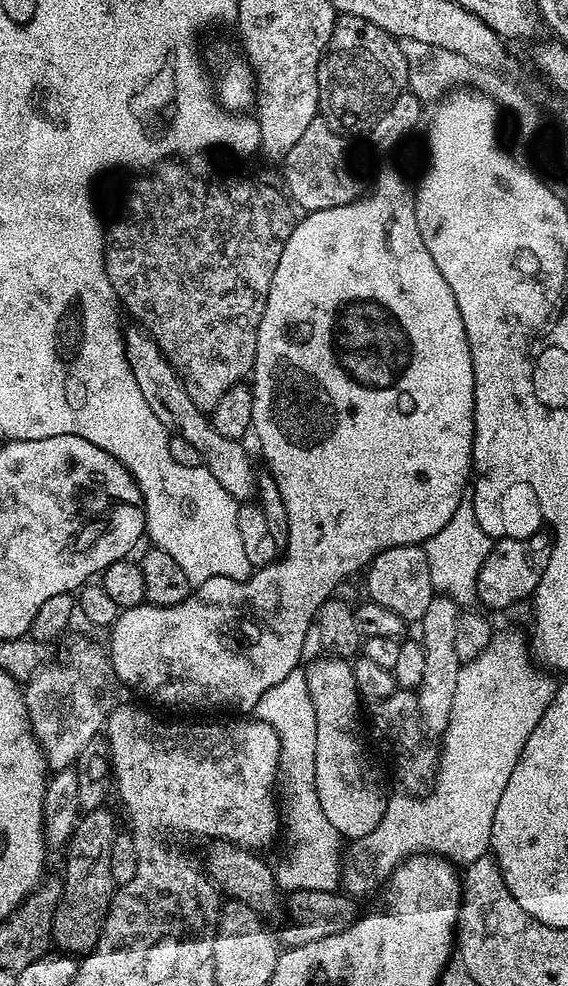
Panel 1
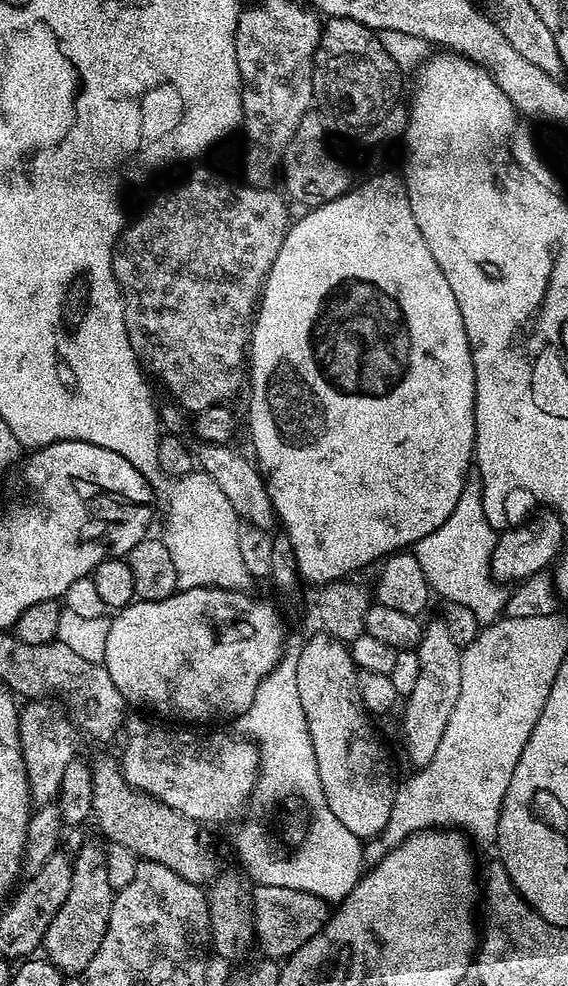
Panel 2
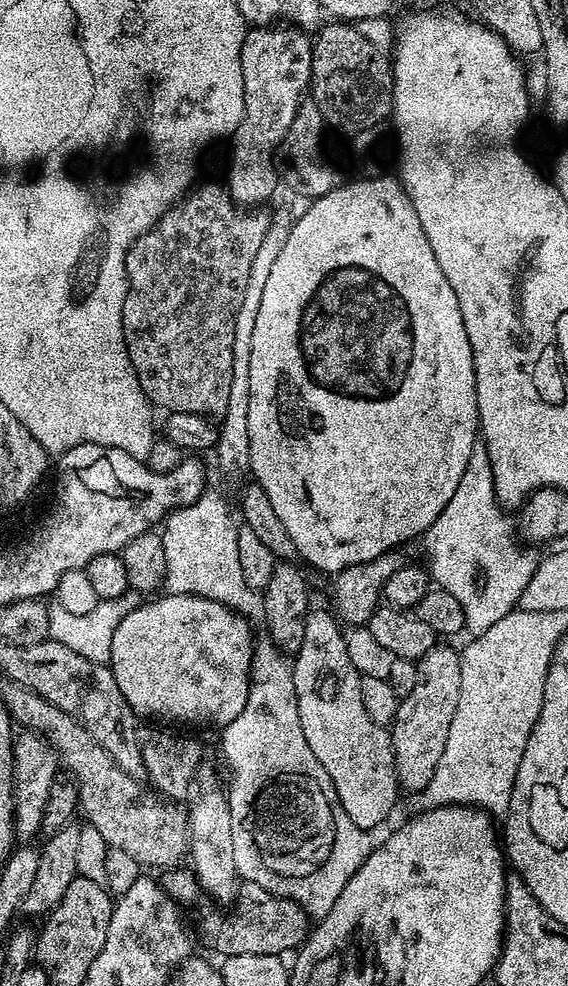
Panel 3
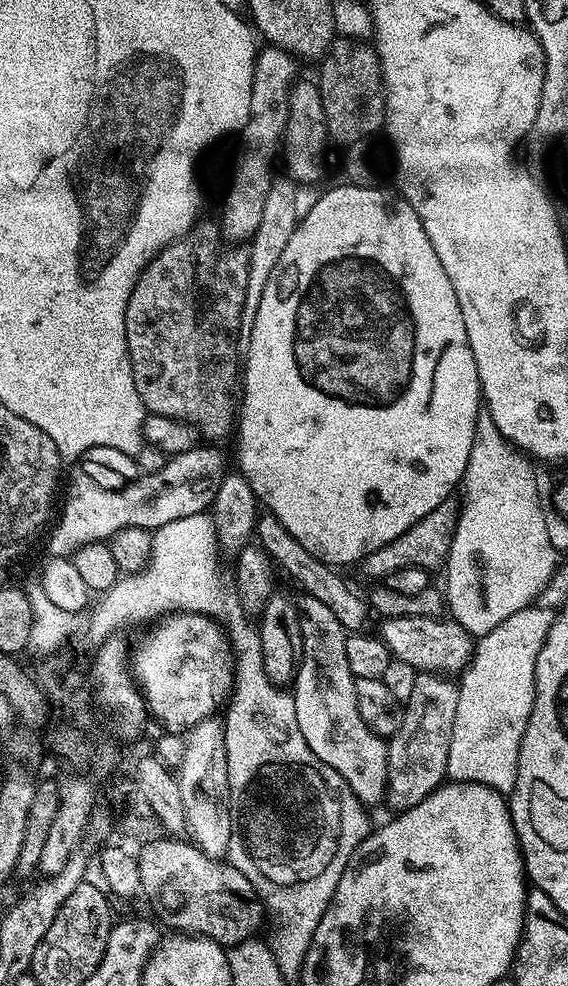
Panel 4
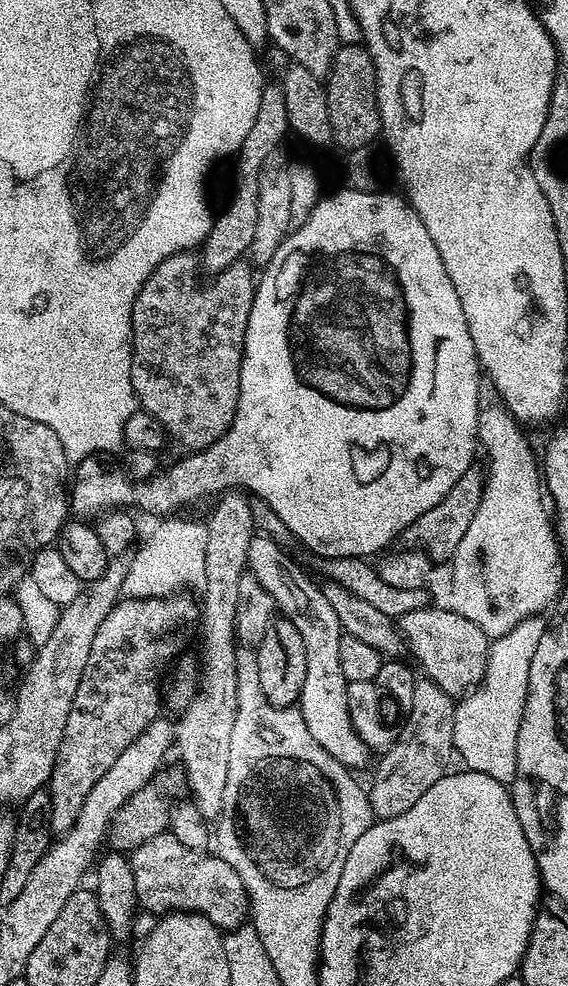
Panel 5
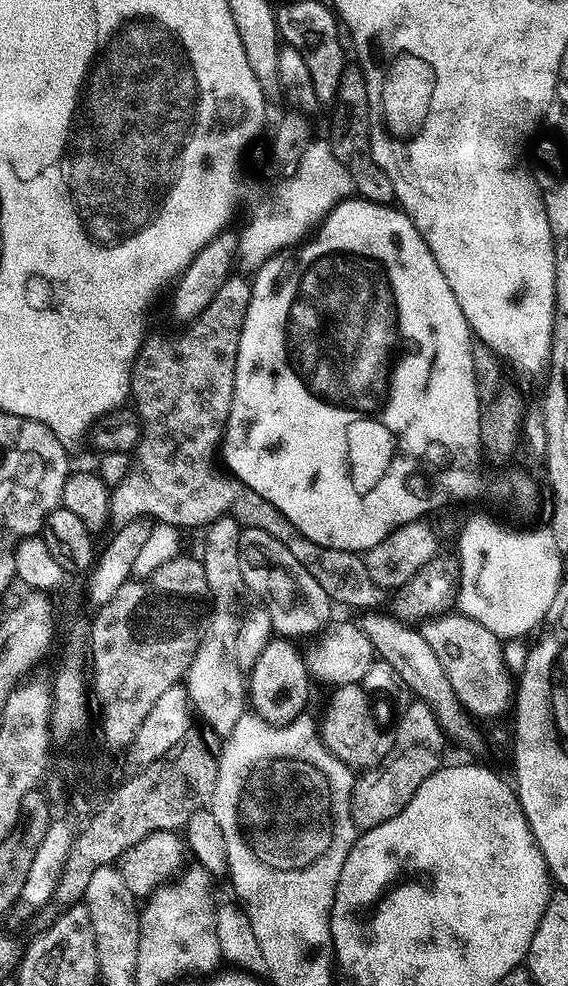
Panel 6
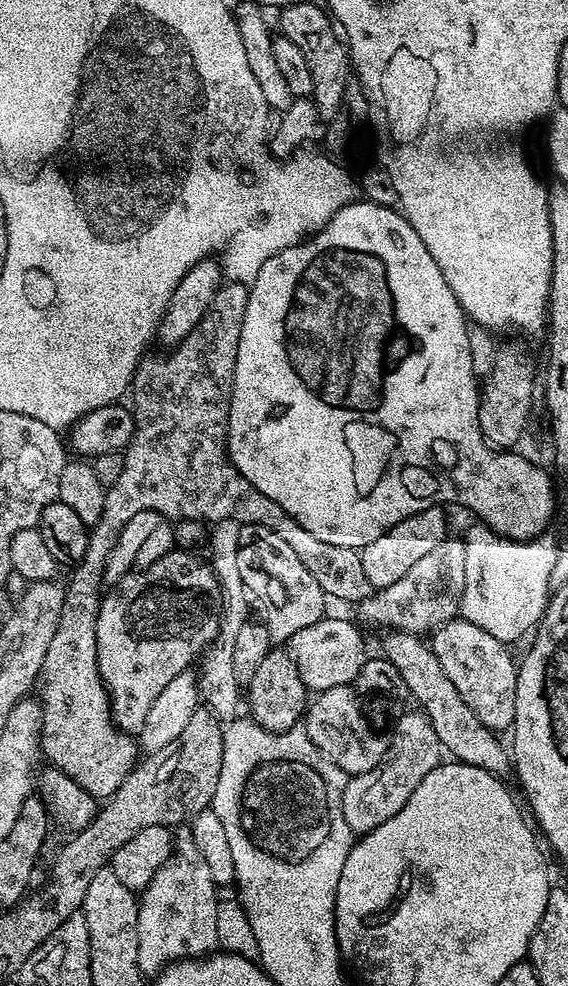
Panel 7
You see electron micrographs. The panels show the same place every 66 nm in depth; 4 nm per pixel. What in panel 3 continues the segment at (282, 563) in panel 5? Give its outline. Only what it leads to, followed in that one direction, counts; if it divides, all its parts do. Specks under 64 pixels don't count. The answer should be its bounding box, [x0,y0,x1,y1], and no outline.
[292,607,402,830]

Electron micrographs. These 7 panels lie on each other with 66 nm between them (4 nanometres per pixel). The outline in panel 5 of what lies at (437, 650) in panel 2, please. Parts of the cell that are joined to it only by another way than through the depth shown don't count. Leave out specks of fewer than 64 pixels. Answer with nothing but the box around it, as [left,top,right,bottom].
[367,678,457,821]

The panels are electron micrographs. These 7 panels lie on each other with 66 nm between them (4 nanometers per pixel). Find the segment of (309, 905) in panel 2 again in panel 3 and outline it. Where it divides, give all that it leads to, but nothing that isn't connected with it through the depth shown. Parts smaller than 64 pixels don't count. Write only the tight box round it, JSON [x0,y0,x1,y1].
[200,881,310,957]

